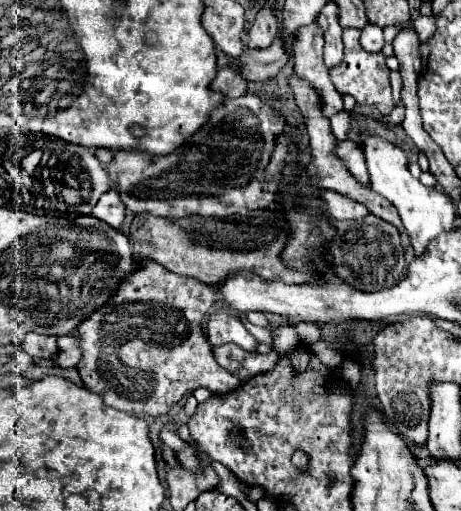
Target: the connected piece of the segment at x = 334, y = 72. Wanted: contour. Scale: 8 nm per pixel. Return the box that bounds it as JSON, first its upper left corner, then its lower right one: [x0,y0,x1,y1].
[330,29,394,113]

